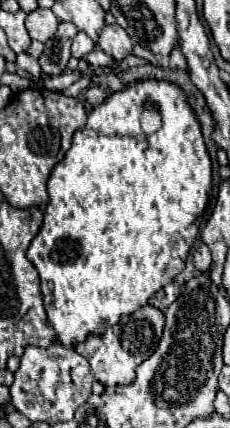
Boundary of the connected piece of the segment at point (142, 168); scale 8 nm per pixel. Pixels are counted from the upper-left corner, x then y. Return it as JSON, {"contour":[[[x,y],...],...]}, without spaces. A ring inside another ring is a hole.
{"contour":[[[157,80],[135,82],[135,84],[125,86],[125,90],[121,90],[121,92],[115,92],[101,106],[97,106],[89,112],[87,126],[83,130],[75,132],[73,146],[69,148],[65,158],[53,168],[53,172],[49,176],[49,182],[47,182],[49,204],[45,208],[43,226],[27,250],[29,260],[33,262],[33,266],[37,268],[39,276],[41,276],[41,292],[43,292],[43,302],[45,302],[45,310],[47,310],[47,320],[55,330],[57,342],[61,342],[65,348],[75,348],[77,344],[85,342],[85,338],[89,334],[101,336],[109,326],[117,324],[121,316],[129,316],[135,310],[139,310],[141,306],[145,306],[147,300],[157,290],[161,290],[165,284],[169,284],[177,276],[177,272],[181,272],[181,268],[185,268],[187,254],[193,248],[197,234],[199,234],[199,228],[201,228],[201,222],[197,222],[197,218],[203,214],[203,210],[207,206],[211,186],[213,186],[211,160],[209,160],[209,154],[207,154],[205,144],[203,144],[199,122],[197,122],[191,106],[189,106],[189,102],[185,100],[185,92],[181,88],[177,88],[175,84],[157,82]],[[147,108],[153,108],[161,116],[161,126],[153,134],[145,134],[141,130],[141,122],[139,122],[139,116]]]}

